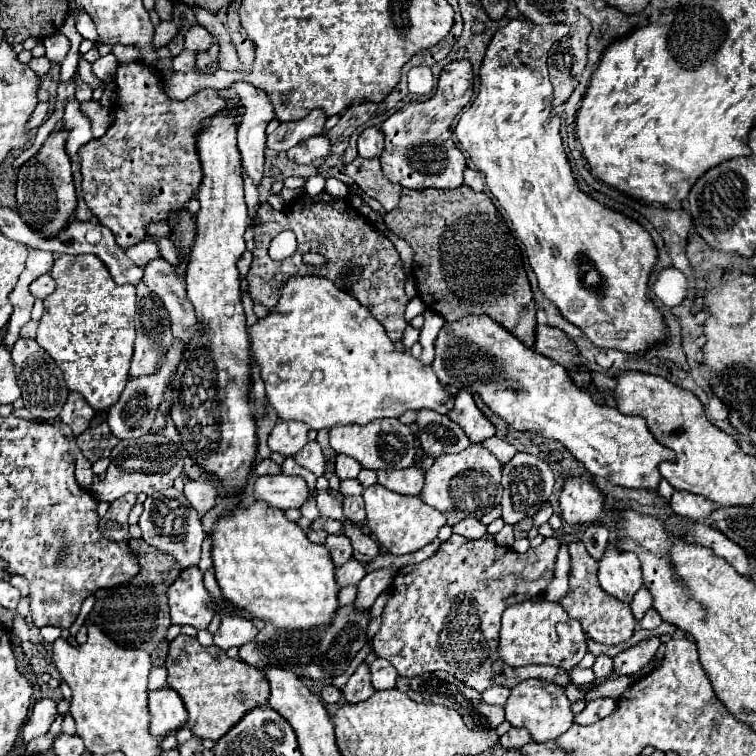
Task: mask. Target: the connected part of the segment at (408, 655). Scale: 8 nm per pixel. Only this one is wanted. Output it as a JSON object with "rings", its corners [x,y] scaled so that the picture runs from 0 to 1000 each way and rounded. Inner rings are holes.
{"rings":[[[597,708],[597,713],[591,713],[591,716],[583,718],[581,729],[578,729],[570,739],[562,739],[562,742],[554,745],[554,747],[533,750],[533,753],[525,755],[525,761],[522,761],[522,766],[520,766],[517,792],[512,795],[509,808],[507,808],[507,827],[504,827],[501,837],[493,843],[493,858],[496,858],[496,864],[499,864],[501,869],[517,874],[520,882],[525,885],[525,890],[528,890],[530,896],[549,896],[549,893],[557,893],[557,890],[565,890],[565,888],[578,888],[578,885],[583,885],[583,888],[591,888],[591,890],[602,893],[607,901],[612,901],[615,906],[626,909],[626,911],[634,914],[634,917],[642,914],[642,911],[647,911],[647,909],[652,909],[652,906],[665,906],[665,909],[673,909],[673,911],[676,911],[676,909],[681,909],[684,903],[689,903],[692,898],[700,898],[700,896],[729,898],[729,901],[739,903],[742,909],[747,909],[750,901],[753,901],[753,890],[750,890],[750,888],[734,885],[734,882],[724,882],[724,880],[700,880],[700,882],[679,885],[679,882],[668,880],[668,877],[660,872],[660,864],[657,864],[657,853],[660,853],[660,821],[663,821],[665,808],[668,808],[673,800],[679,800],[679,798],[689,798],[689,795],[694,795],[694,792],[705,792],[705,790],[721,784],[721,779],[726,776],[726,771],[729,771],[729,766],[731,766],[734,737],[737,737],[739,721],[742,721],[742,718],[739,718],[734,710],[724,710],[713,724],[702,724],[697,731],[681,731],[676,724],[660,724],[660,721],[655,718],[652,708],[642,708],[639,713],[631,713],[631,716],[615,713],[615,710],[610,710],[610,708]]]}

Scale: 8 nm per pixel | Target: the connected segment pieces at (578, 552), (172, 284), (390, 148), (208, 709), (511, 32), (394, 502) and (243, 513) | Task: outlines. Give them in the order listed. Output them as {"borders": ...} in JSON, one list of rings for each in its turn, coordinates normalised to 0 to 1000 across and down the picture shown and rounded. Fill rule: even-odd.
{"borders":[[[[761,716],[753,721],[753,731],[755,731],[755,758],[753,758],[753,784],[739,795],[742,803],[753,811],[753,816],[763,819],[771,829],[771,835],[792,848],[792,851],[803,851],[803,853],[813,853],[813,851],[824,851],[835,843],[835,837],[840,835],[840,816],[835,811],[832,800],[821,800],[821,795],[816,795],[813,790],[806,790],[806,784],[800,784],[790,769],[790,742],[776,731],[774,721],[769,716]]],[[[216,340],[197,345],[197,351],[189,353],[189,374],[208,393],[213,393],[226,419],[229,443],[242,454],[250,454],[250,448],[255,446],[255,440],[263,438],[263,433],[255,414],[255,403],[253,398],[247,398],[245,390],[245,372],[231,364],[229,351],[224,351]]],[[[618,78],[594,83],[581,102],[575,126],[565,134],[544,134],[522,147],[507,165],[509,197],[504,202],[504,221],[515,239],[538,250],[604,250],[612,242],[615,208],[597,184],[597,163],[604,149],[623,134],[626,94]]],[[[231,843],[224,851],[218,882],[224,888],[221,906],[242,925],[258,975],[287,980],[329,938],[340,933],[353,933],[356,903],[340,882],[319,872],[303,872],[300,864],[295,858],[284,858],[284,853],[269,856],[258,843]]],[[[676,28],[668,34],[668,38],[659,40],[647,62],[644,62],[644,70],[636,81],[636,91],[634,91],[634,123],[631,123],[631,131],[612,147],[612,152],[607,155],[607,163],[602,168],[602,179],[604,179],[604,187],[607,192],[612,194],[612,200],[623,208],[623,213],[628,216],[628,221],[634,226],[642,229],[644,234],[644,245],[649,250],[649,255],[655,258],[655,263],[660,266],[660,271],[671,279],[671,284],[676,287],[676,295],[681,300],[681,308],[687,311],[687,316],[692,319],[694,329],[697,329],[697,340],[700,340],[700,348],[710,364],[710,372],[713,372],[713,382],[737,403],[737,409],[742,411],[742,417],[747,422],[753,422],[758,430],[769,433],[774,438],[774,443],[792,459],[811,459],[811,462],[819,462],[819,464],[829,464],[829,467],[848,467],[853,462],[858,462],[861,456],[877,451],[882,446],[882,438],[880,438],[880,427],[877,427],[877,419],[874,414],[866,409],[866,403],[861,401],[861,396],[856,393],[856,366],[858,366],[858,358],[861,353],[866,351],[869,345],[869,329],[864,324],[864,316],[861,311],[837,290],[832,290],[829,284],[824,282],[816,282],[811,276],[806,276],[803,271],[792,269],[790,263],[784,263],[779,255],[769,253],[766,245],[763,245],[763,237],[761,237],[761,229],[755,222],[755,216],[747,197],[745,197],[745,187],[742,187],[742,179],[739,179],[739,157],[734,157],[734,152],[729,152],[731,147],[731,115],[726,110],[726,99],[724,99],[724,67],[729,65],[729,60],[742,52],[745,46],[750,44],[750,36],[747,33],[708,33],[702,28],[687,28],[681,38],[676,38]]],[[[491,642],[480,649],[483,673],[485,673],[485,694],[496,705],[504,724],[512,724],[522,734],[546,731],[565,718],[570,718],[581,700],[589,694],[589,684],[570,668],[560,665],[554,657],[536,657],[520,649],[512,649],[504,642]]],[[[335,665],[332,671],[327,673],[311,673],[303,684],[298,687],[290,687],[290,692],[284,694],[284,700],[279,702],[282,708],[282,750],[284,750],[284,763],[287,763],[287,771],[295,782],[295,790],[316,808],[316,811],[329,811],[329,816],[337,816],[337,819],[345,819],[351,824],[361,824],[364,829],[369,832],[382,832],[382,835],[398,835],[398,832],[430,832],[430,827],[435,827],[435,821],[443,816],[446,806],[448,806],[448,774],[443,769],[443,747],[440,747],[440,739],[435,737],[435,729],[430,721],[419,721],[419,718],[411,718],[406,713],[406,705],[398,702],[393,697],[393,692],[377,687],[374,676],[369,673],[361,673],[356,668],[348,668],[348,665]]]]}

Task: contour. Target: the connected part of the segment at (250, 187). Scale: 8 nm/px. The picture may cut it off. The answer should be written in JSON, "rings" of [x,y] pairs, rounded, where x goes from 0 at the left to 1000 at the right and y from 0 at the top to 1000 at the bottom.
{"rings":[[[321,229],[321,239],[324,239],[324,266],[327,266],[327,276],[329,276],[329,284],[335,290],[335,295],[340,298],[340,274],[343,274],[343,258],[340,258],[340,250],[337,245],[327,237],[327,231]]]}

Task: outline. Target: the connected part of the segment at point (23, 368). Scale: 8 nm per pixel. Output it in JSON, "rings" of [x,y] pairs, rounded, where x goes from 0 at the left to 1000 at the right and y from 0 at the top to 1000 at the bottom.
{"rings":[[[25,446],[25,451],[15,462],[15,472],[20,480],[20,493],[22,493],[28,520],[30,520],[33,538],[44,546],[44,554],[49,554],[49,557],[75,554],[75,549],[78,549],[81,538],[86,536],[89,522],[91,522],[91,515],[86,512],[81,488],[60,467],[60,462],[46,448],[38,448],[38,446]]]}

